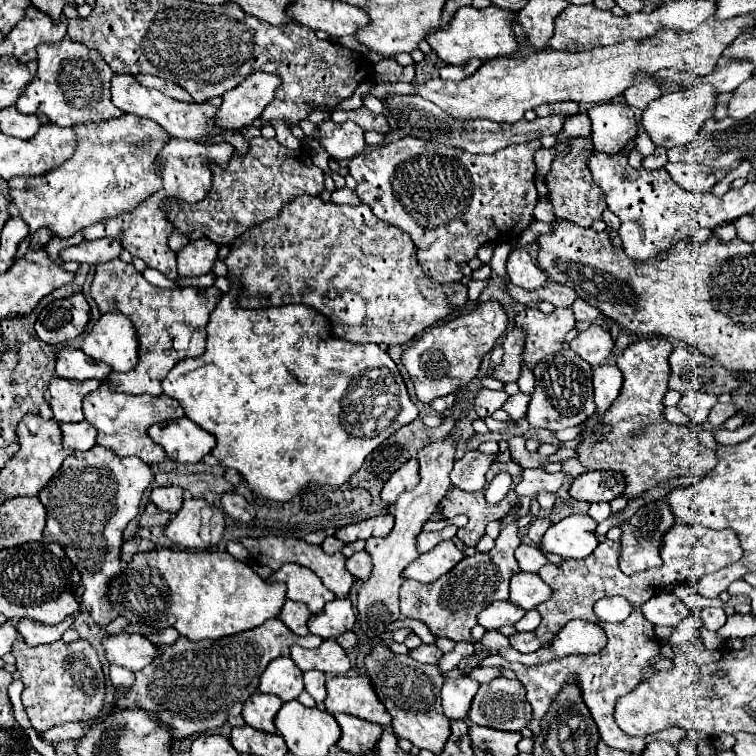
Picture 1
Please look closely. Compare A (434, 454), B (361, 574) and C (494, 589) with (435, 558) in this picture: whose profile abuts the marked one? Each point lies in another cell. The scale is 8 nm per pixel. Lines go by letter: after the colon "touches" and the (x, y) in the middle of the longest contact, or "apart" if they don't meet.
A: touches (407, 565)
B: apart
C: touches (439, 577)

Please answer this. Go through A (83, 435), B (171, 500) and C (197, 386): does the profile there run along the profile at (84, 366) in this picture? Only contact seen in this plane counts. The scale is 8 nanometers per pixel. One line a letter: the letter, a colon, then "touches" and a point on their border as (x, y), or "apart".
A: apart
B: apart
C: apart

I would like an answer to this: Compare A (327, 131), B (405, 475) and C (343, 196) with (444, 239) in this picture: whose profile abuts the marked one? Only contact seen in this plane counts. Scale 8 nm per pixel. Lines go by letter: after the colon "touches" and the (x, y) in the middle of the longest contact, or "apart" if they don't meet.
A: touches (358, 154)
B: apart
C: touches (358, 196)

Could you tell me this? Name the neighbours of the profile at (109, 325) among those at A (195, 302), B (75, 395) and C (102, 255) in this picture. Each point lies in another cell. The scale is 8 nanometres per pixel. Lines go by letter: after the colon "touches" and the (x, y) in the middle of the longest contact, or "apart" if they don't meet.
A: touches (136, 335)
B: apart
C: apart

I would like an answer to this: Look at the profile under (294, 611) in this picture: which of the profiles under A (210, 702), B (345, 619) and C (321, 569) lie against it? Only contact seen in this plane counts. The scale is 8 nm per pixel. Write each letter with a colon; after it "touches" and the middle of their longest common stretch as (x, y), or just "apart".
A: touches (289, 628)
B: touches (307, 625)
C: apart

